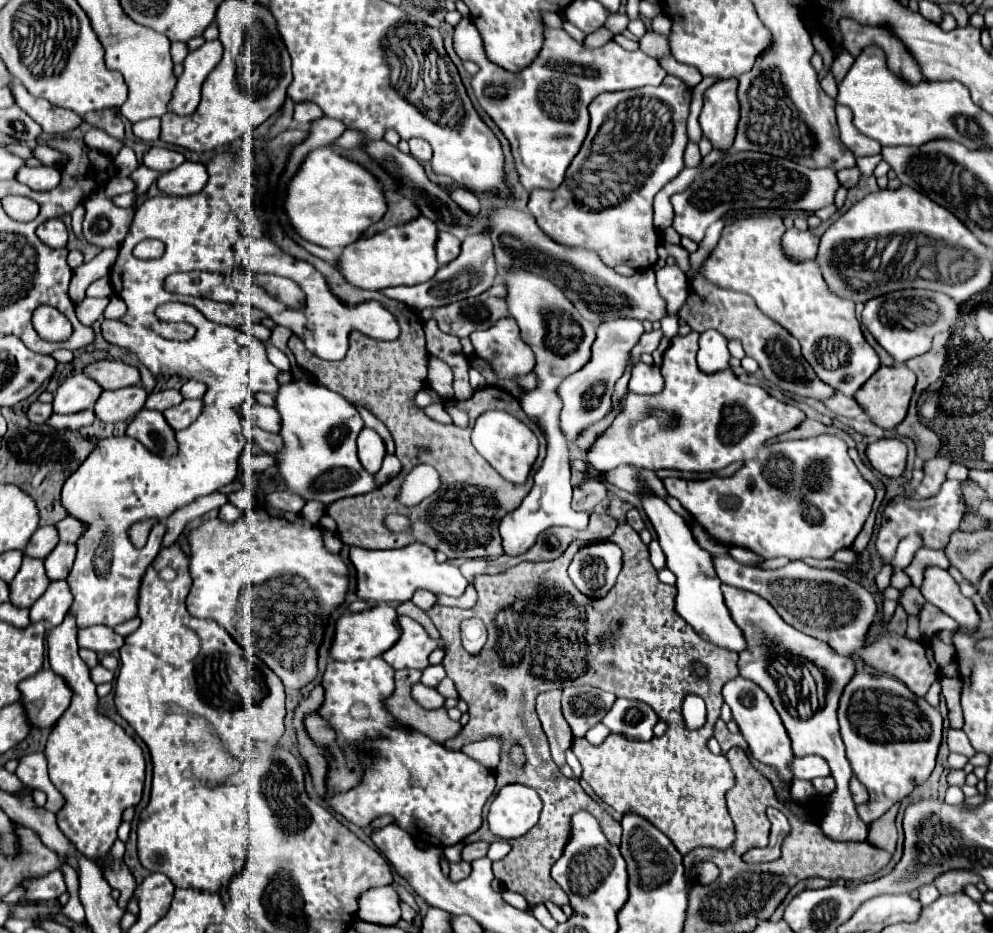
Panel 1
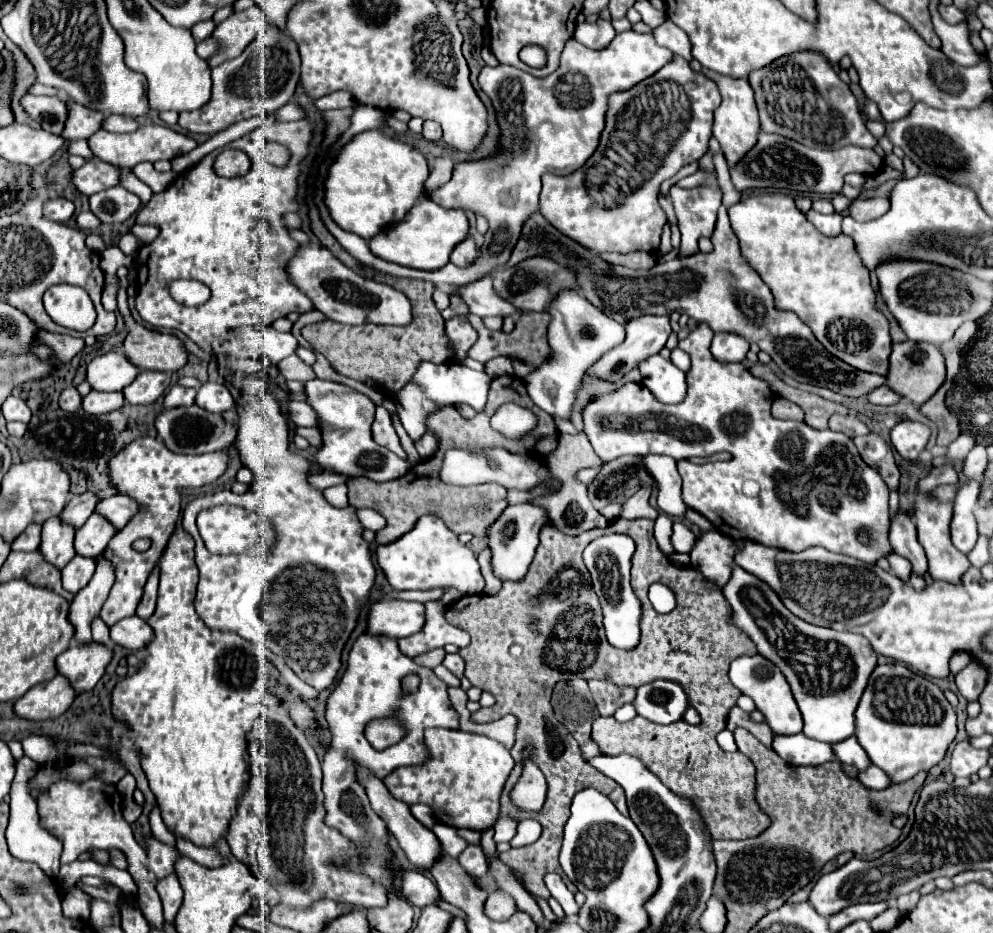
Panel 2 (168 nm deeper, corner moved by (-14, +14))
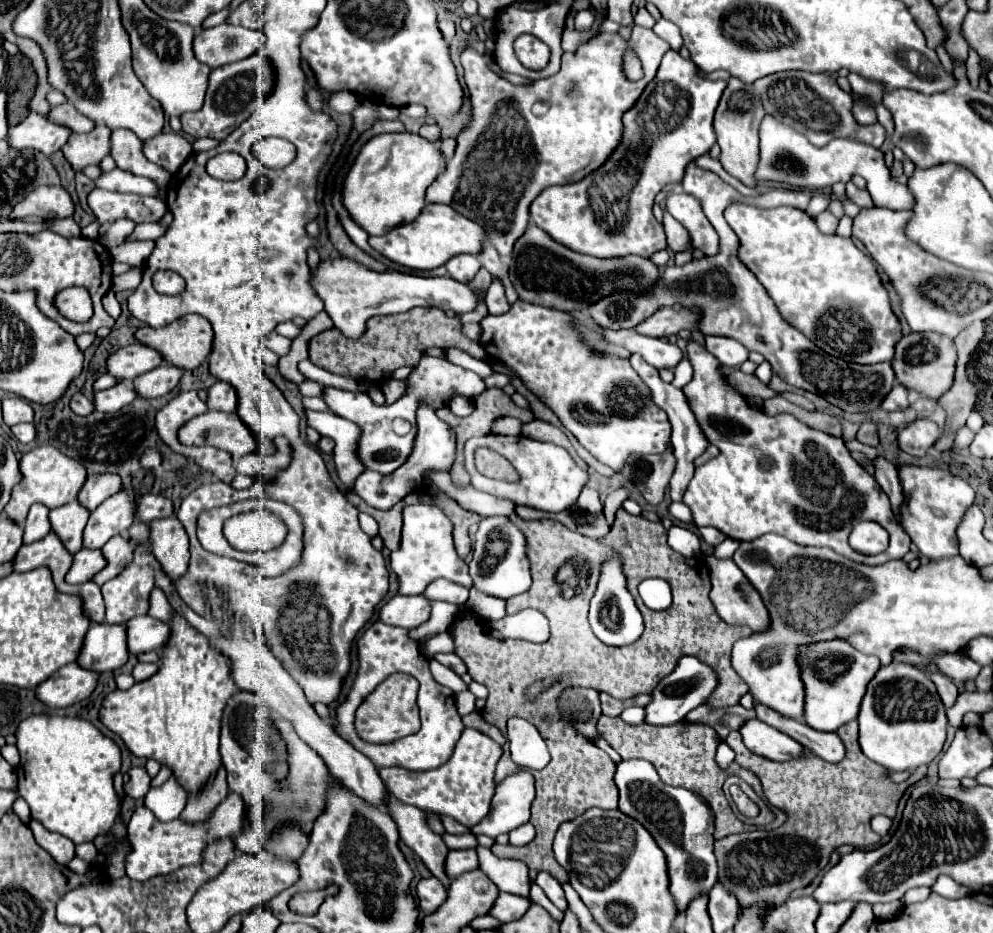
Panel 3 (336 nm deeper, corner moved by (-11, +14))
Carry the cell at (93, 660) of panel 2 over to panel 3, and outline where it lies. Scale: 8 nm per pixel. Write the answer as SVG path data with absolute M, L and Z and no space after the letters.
M91 624L79 654L79 664L87 670L107 672L127 662L125 624Z

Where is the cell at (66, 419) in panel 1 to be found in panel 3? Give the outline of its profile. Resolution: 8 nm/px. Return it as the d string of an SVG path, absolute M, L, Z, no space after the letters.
M121 382L109 390L95 392L95 408L97 412L117 412L125 404L131 404L137 398L137 392L131 382Z

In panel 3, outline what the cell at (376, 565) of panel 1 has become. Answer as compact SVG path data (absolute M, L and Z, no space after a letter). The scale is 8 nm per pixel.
M413 504L403 508L407 524L401 538L401 548L391 552L391 568L399 576L399 594L421 594L433 580L447 578L465 588L471 588L467 562L461 560L453 546L453 524L435 504Z

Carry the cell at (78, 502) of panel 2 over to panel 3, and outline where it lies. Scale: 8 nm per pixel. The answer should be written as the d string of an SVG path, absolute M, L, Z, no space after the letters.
M101 474L101 476L89 476L83 490L79 492L77 500L93 510L97 508L103 500L107 500L109 496L117 494L121 490L121 476L113 476L113 474Z

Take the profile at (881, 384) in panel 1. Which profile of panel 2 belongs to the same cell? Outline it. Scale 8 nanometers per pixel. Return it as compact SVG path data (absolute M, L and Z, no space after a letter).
M902 342L902 344L892 344L892 354L890 354L890 368L886 374L886 384L900 396L908 398L916 406L924 404L944 382L946 368L944 368L944 358L940 350L934 344L928 342Z

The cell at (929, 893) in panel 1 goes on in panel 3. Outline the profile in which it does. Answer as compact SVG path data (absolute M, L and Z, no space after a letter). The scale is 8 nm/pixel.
M941 876L935 884L933 884L933 892L935 894L941 894L945 898L963 898L967 894L971 894L969 888L963 888L963 886L957 886L957 882L953 878L947 878L947 876Z

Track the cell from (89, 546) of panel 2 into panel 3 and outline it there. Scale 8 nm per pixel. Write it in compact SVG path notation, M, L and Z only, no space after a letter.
M121 490L113 494L109 500L105 500L101 506L97 506L89 522L85 526L83 534L83 546L85 548L101 548L109 538L117 534L127 534L127 528L135 522L135 506L137 494L129 490Z

